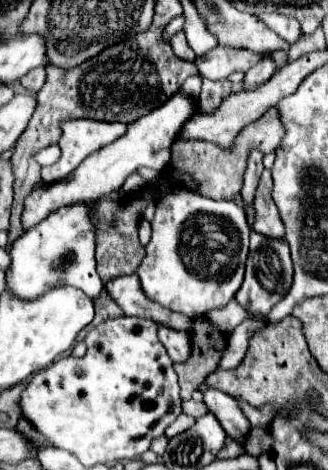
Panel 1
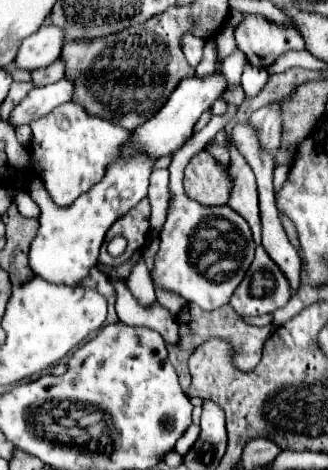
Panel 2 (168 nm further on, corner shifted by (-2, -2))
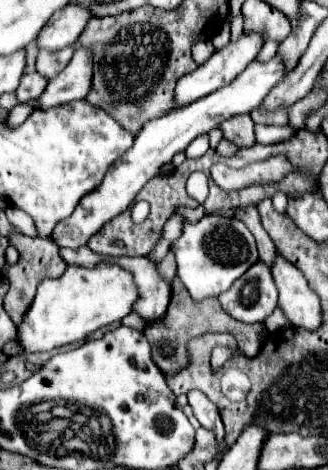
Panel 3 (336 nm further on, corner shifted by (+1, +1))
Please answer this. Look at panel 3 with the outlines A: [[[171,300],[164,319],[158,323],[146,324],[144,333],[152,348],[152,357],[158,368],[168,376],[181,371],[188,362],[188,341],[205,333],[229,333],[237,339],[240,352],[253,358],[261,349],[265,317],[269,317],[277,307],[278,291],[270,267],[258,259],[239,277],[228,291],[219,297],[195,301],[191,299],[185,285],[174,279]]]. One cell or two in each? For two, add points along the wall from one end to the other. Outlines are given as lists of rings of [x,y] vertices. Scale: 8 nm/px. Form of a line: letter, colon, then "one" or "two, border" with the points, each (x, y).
A: two, border (218, 297), (220, 305), (240, 321), (249, 323), (263, 322)

